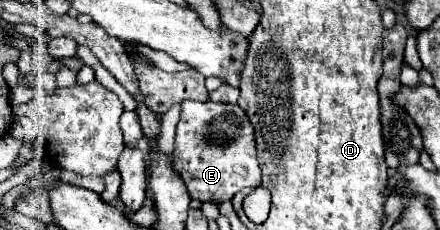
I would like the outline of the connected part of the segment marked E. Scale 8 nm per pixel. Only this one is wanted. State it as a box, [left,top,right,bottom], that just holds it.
[174,102,260,202]

